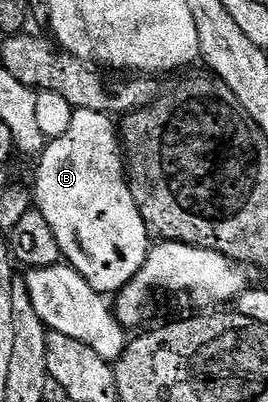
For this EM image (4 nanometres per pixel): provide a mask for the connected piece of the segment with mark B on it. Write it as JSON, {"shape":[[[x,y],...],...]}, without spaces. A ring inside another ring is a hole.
{"shape":[[[74,109],[66,130],[51,140],[37,158],[38,170],[34,173],[32,201],[39,213],[44,215],[52,235],[60,247],[65,264],[72,266],[103,295],[117,295],[122,288],[134,280],[140,267],[144,267],[146,256],[152,248],[152,238],[144,219],[132,199],[130,183],[126,179],[124,154],[120,144],[120,133],[105,113]]]}

